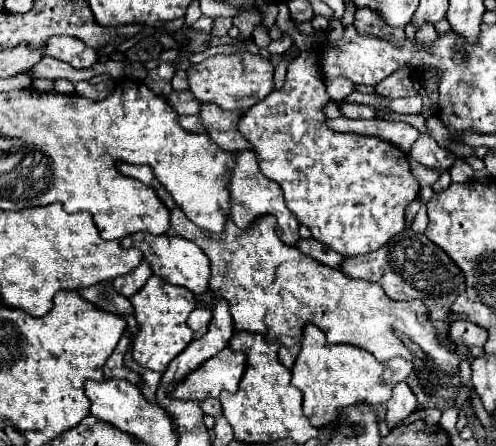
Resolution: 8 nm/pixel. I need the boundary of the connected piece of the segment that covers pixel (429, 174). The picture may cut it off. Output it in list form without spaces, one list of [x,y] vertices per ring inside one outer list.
[[[409,158],[409,168],[411,168],[411,174],[413,174],[413,178],[417,178],[417,182],[419,182],[421,188],[435,184],[437,178],[441,176],[439,170],[433,170],[429,166],[421,166],[419,162],[413,162],[411,158]]]

